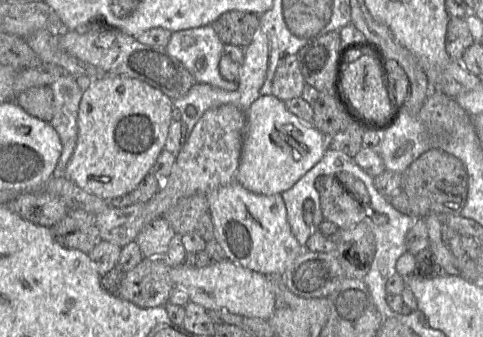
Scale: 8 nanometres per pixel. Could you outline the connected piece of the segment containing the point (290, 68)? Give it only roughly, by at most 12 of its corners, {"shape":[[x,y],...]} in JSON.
{"shape":[[296,54],[283,56],[272,95],[283,102],[305,86]]}

